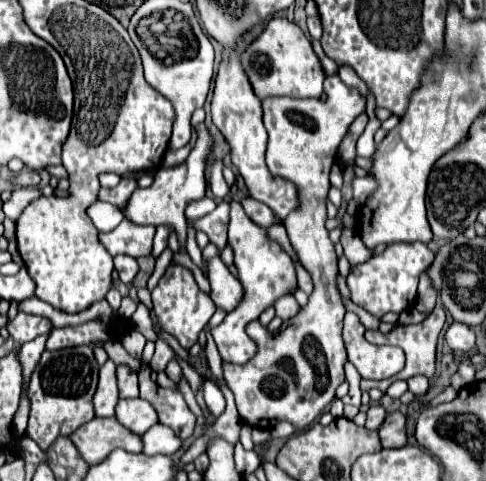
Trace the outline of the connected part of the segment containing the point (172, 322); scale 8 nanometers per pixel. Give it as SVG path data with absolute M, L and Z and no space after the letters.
M178 264L168 266L158 286L152 290L152 302L154 302L154 316L158 324L162 326L164 332L174 336L184 350L190 350L190 346L198 342L198 334L202 332L202 328L208 324L208 320L216 310L210 296L198 288L192 272Z

